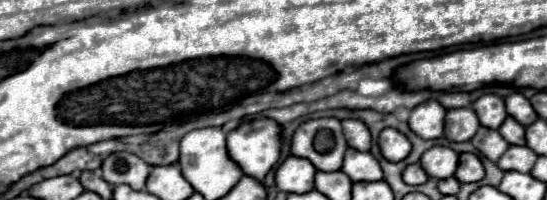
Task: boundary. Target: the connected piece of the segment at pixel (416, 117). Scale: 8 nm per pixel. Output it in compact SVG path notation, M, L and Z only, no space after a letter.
M425 101L411 111L409 127L421 139L437 139L443 135L445 109L437 101Z

